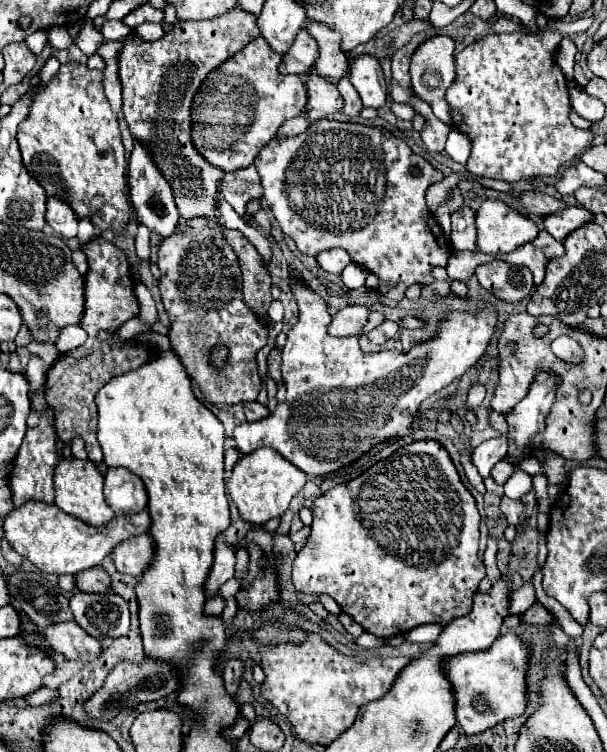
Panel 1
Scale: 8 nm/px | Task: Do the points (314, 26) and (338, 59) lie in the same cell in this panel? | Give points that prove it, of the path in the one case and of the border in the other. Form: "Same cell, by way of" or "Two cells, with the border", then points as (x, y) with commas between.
Same cell, by way of (325, 47)

